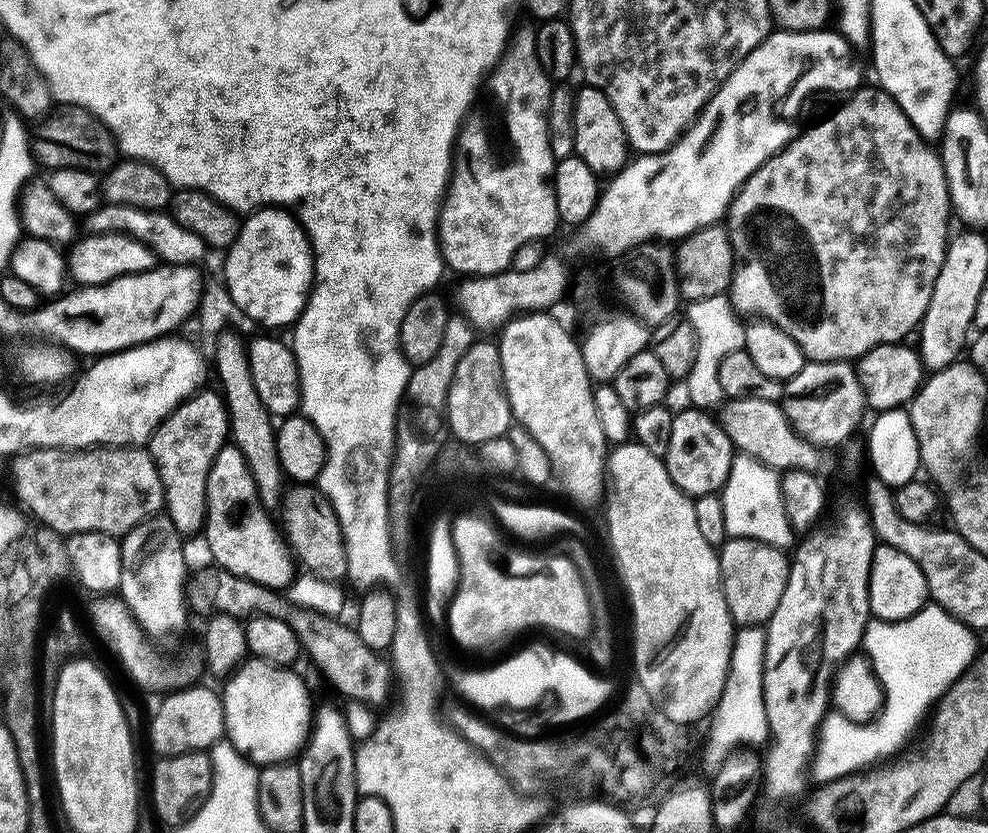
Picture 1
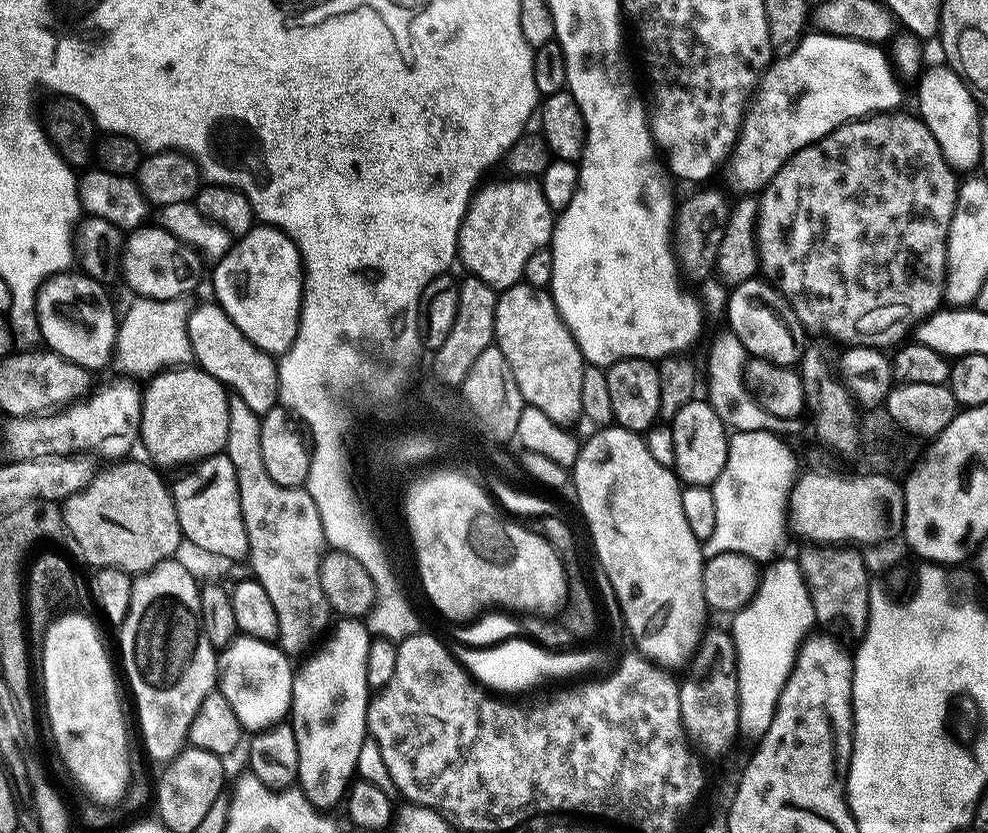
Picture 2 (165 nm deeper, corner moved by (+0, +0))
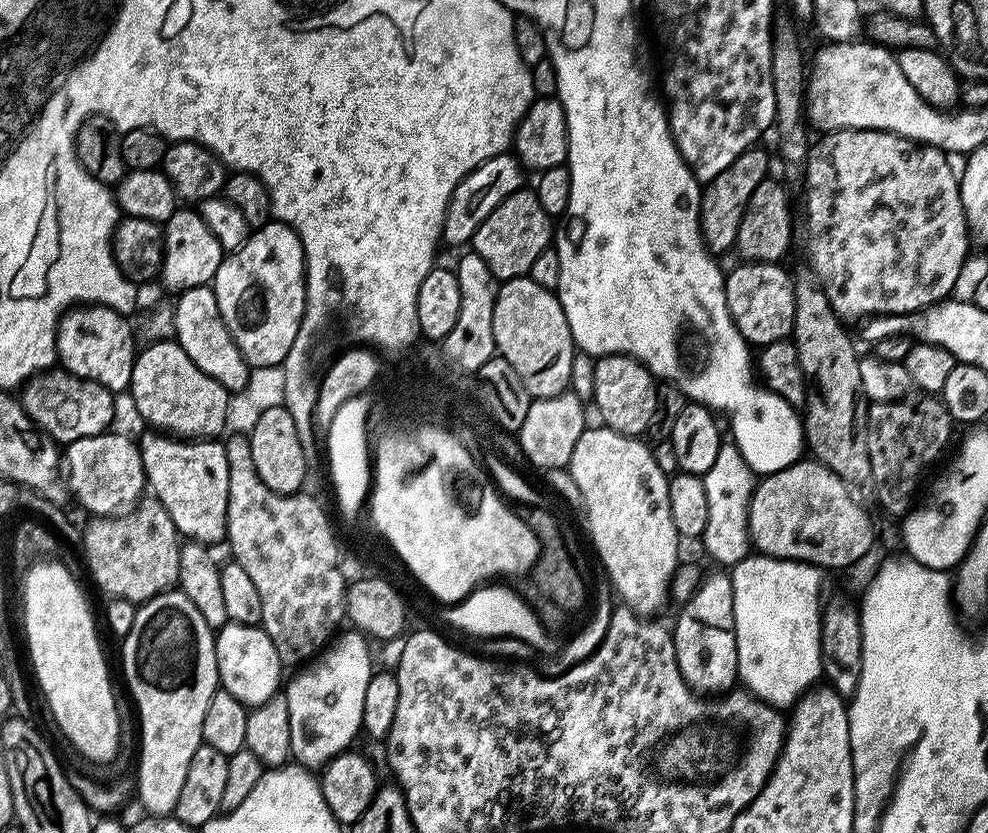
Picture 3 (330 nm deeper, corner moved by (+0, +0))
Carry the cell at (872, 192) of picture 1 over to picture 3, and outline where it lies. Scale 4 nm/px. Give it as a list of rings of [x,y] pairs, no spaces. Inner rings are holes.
[[[840,128],[837,132],[826,132],[819,137],[821,140],[811,145],[808,150],[808,160],[804,163],[804,178],[802,187],[804,187],[804,216],[808,219],[808,260],[807,263],[812,269],[812,273],[820,279],[820,287],[828,296],[828,301],[832,304],[832,309],[836,311],[837,316],[845,321],[859,321],[861,318],[869,316],[902,316],[910,312],[920,312],[925,308],[931,308],[932,305],[941,303],[945,298],[953,295],[952,287],[960,280],[960,271],[964,268],[964,259],[968,256],[968,244],[970,245],[970,233],[968,223],[966,222],[966,214],[962,206],[962,198],[960,197],[960,181],[958,179],[957,169],[952,169],[952,164],[947,155],[938,148],[931,148],[928,144],[918,144],[915,140],[908,140],[904,136],[899,136],[893,132],[879,132],[878,130],[870,130],[869,128]]]

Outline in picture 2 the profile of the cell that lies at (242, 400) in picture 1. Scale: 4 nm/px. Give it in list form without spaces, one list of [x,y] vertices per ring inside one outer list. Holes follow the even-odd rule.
[[[235,394],[229,395],[228,413],[230,426],[226,434],[224,452],[230,458],[230,462],[234,462],[234,470],[238,474],[242,518],[248,535],[248,556],[250,561],[252,560],[251,575],[262,586],[262,590],[266,590],[266,595],[270,597],[270,602],[278,613],[279,647],[289,654],[300,652],[303,648],[311,649],[312,639],[324,627],[325,629],[329,627],[328,616],[330,617],[328,599],[320,581],[320,557],[323,555],[326,541],[318,506],[314,506],[314,498],[308,493],[307,487],[278,486],[278,482],[270,478],[266,470],[266,462],[262,460],[261,413],[250,410],[250,406]]]

